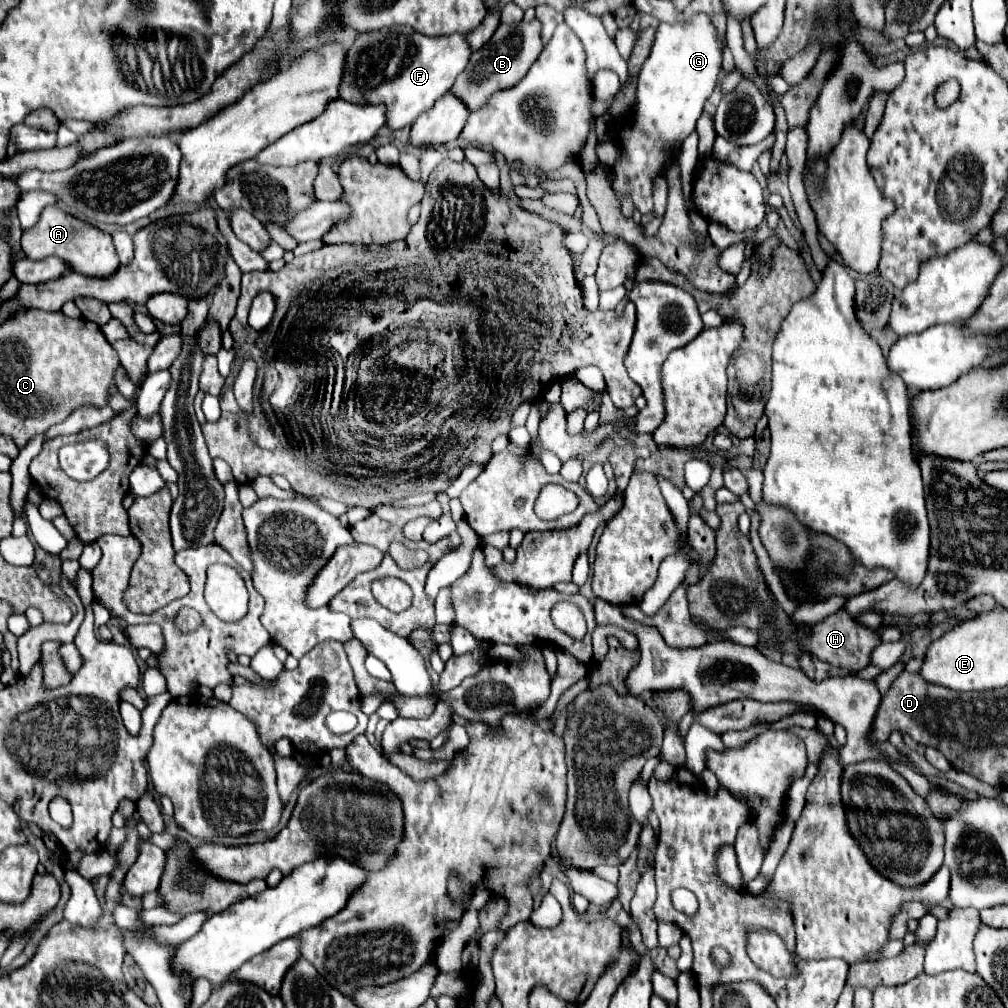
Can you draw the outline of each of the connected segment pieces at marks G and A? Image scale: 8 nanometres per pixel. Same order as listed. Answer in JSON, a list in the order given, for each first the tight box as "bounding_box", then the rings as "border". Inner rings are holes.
[{"bounding_box":[613,14,723,214],"border":[[[697,14],[693,20],[679,20],[677,24],[659,24],[655,44],[649,60],[639,72],[637,108],[629,124],[617,128],[621,138],[623,158],[613,168],[613,190],[617,198],[631,196],[641,214],[653,212],[653,176],[659,176],[663,166],[673,156],[673,144],[683,142],[693,130],[703,112],[703,104],[711,96],[717,76],[721,72],[723,42],[707,14]]]},{"bounding_box":[21,206,119,276],"border":[[[47,206],[41,214],[41,220],[29,228],[23,230],[21,236],[21,248],[31,260],[43,260],[47,256],[59,256],[63,258],[75,272],[81,272],[85,276],[109,276],[119,268],[117,252],[111,242],[111,234],[99,230],[97,226],[91,226],[87,222],[77,220],[75,216],[63,212],[59,206]]]}]

